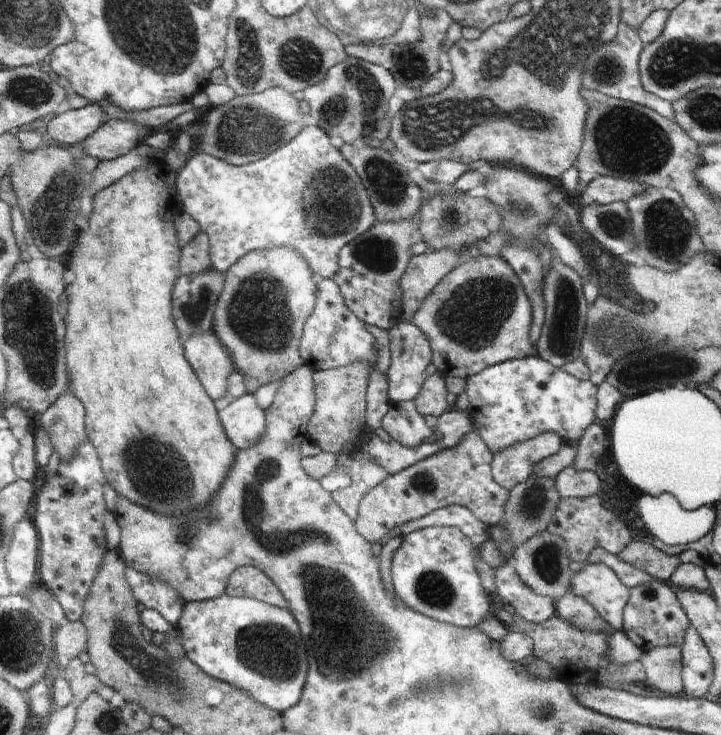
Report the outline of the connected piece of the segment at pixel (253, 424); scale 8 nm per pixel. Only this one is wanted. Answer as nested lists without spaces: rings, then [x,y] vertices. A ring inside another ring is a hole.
[[[254,393],[220,405],[218,412],[237,449],[246,450],[258,446],[258,442],[262,442],[262,438],[266,436],[267,412],[259,406]]]

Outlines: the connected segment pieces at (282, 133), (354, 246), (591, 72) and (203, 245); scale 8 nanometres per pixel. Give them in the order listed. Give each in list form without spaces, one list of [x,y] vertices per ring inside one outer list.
[[[272,87],[261,93],[236,95],[218,106],[210,106],[198,117],[204,122],[204,138],[192,153],[203,153],[234,166],[244,166],[272,154],[280,146],[294,140],[308,125],[300,111],[300,100],[284,88]]]
[[[420,214],[400,222],[376,221],[364,234],[354,238],[338,252],[340,270],[332,276],[332,280],[341,288],[350,310],[365,324],[390,330],[399,323],[401,280],[414,258],[410,246],[422,241],[418,226],[422,226]]]
[[[620,22],[620,31],[612,42],[606,42],[598,46],[593,53],[586,58],[583,86],[586,90],[599,92],[606,96],[642,105],[655,110],[660,116],[674,119],[673,103],[666,102],[658,95],[646,91],[640,79],[640,56],[645,48],[641,40],[640,30],[634,30],[634,26],[628,26],[626,22]]]
[[[200,230],[188,245],[181,247],[178,268],[180,268],[180,275],[198,274],[212,268],[210,244],[204,230]]]

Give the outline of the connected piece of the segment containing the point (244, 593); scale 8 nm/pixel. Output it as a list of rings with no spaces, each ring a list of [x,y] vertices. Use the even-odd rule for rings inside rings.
[[[239,566],[229,578],[225,592],[231,597],[250,597],[271,605],[288,609],[289,601],[277,583],[259,567]]]

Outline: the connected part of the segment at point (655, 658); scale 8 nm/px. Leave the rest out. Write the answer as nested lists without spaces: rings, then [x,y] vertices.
[[[658,646],[642,652],[639,661],[644,666],[645,685],[654,686],[671,696],[682,695],[685,686],[681,646]]]

